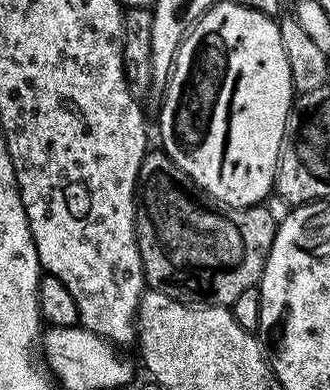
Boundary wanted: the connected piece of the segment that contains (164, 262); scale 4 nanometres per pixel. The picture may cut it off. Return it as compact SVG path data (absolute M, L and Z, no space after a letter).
M149 150L142 158L142 166L136 179L136 241L142 258L144 283L151 291L161 292L175 300L203 302L208 306L231 306L234 302L238 302L238 294L242 294L242 290L250 290L259 285L266 266L266 258L270 254L270 246L276 237L276 226L277 223L270 218L265 206L235 208L203 192L163 150Z

